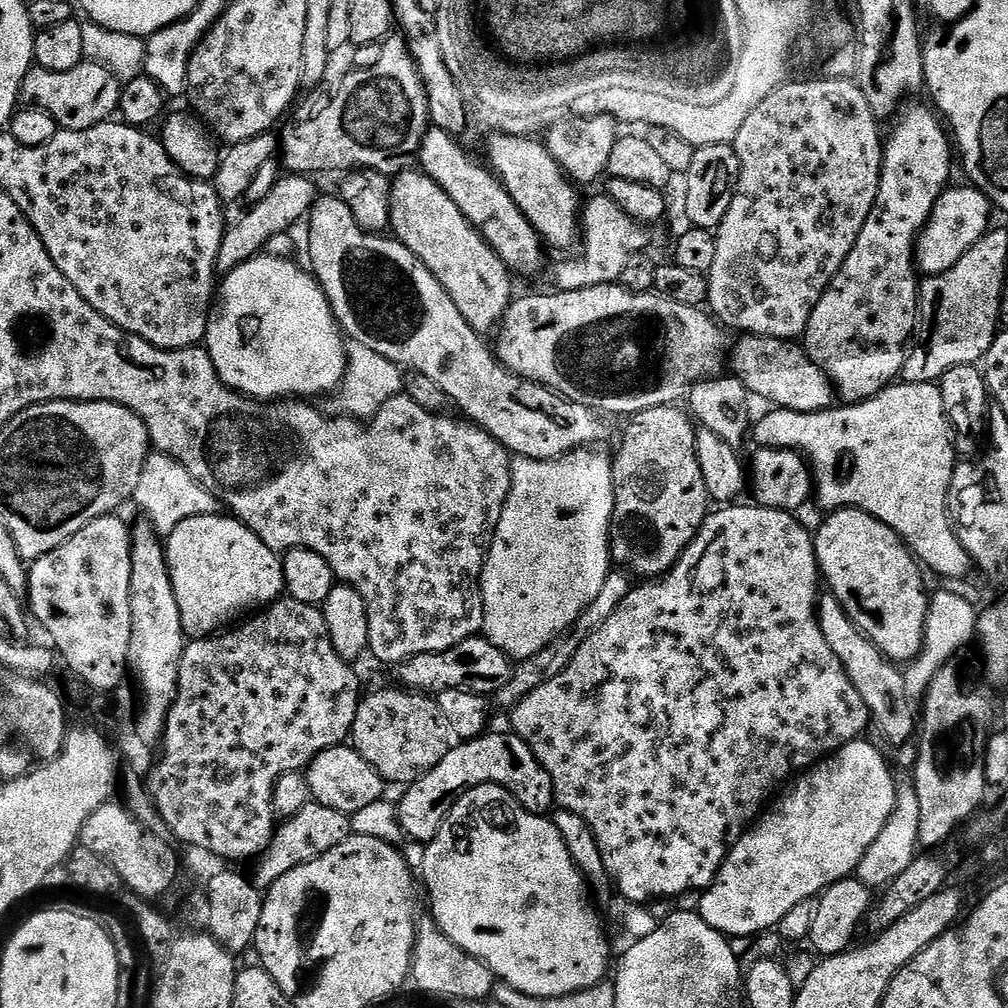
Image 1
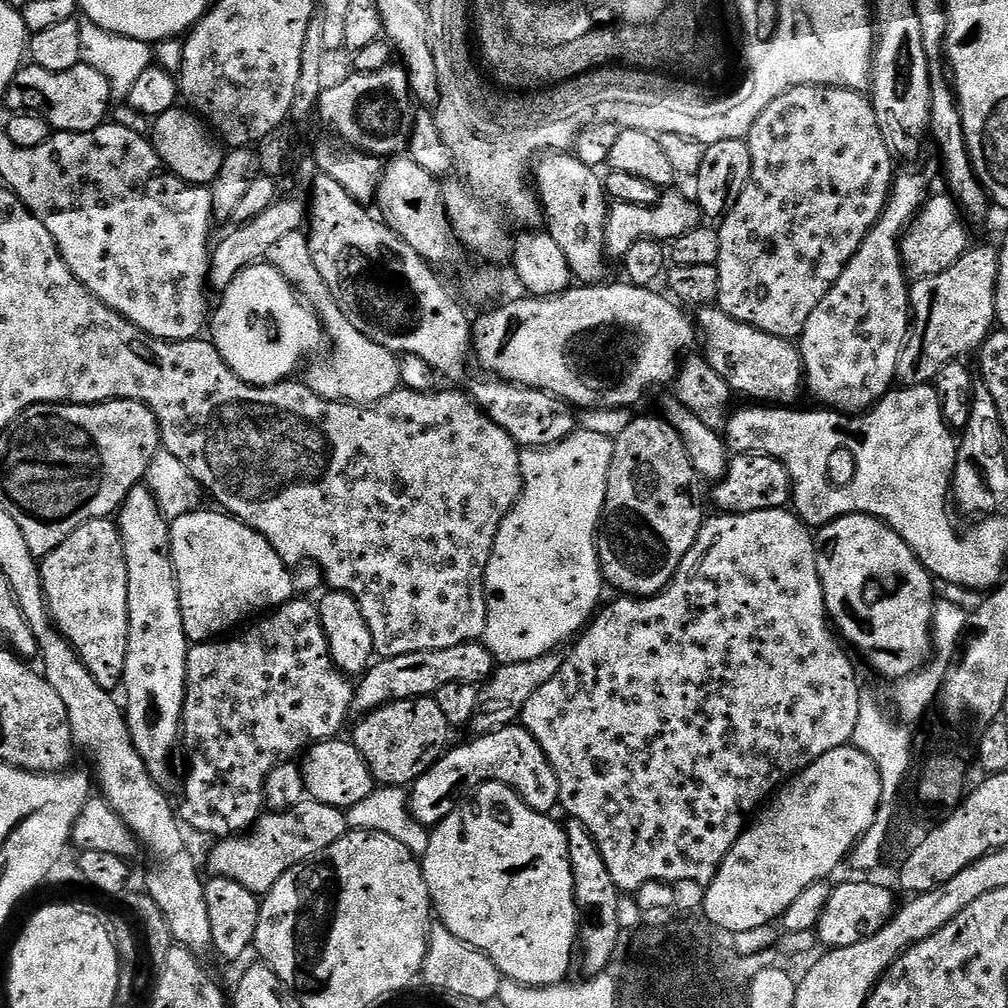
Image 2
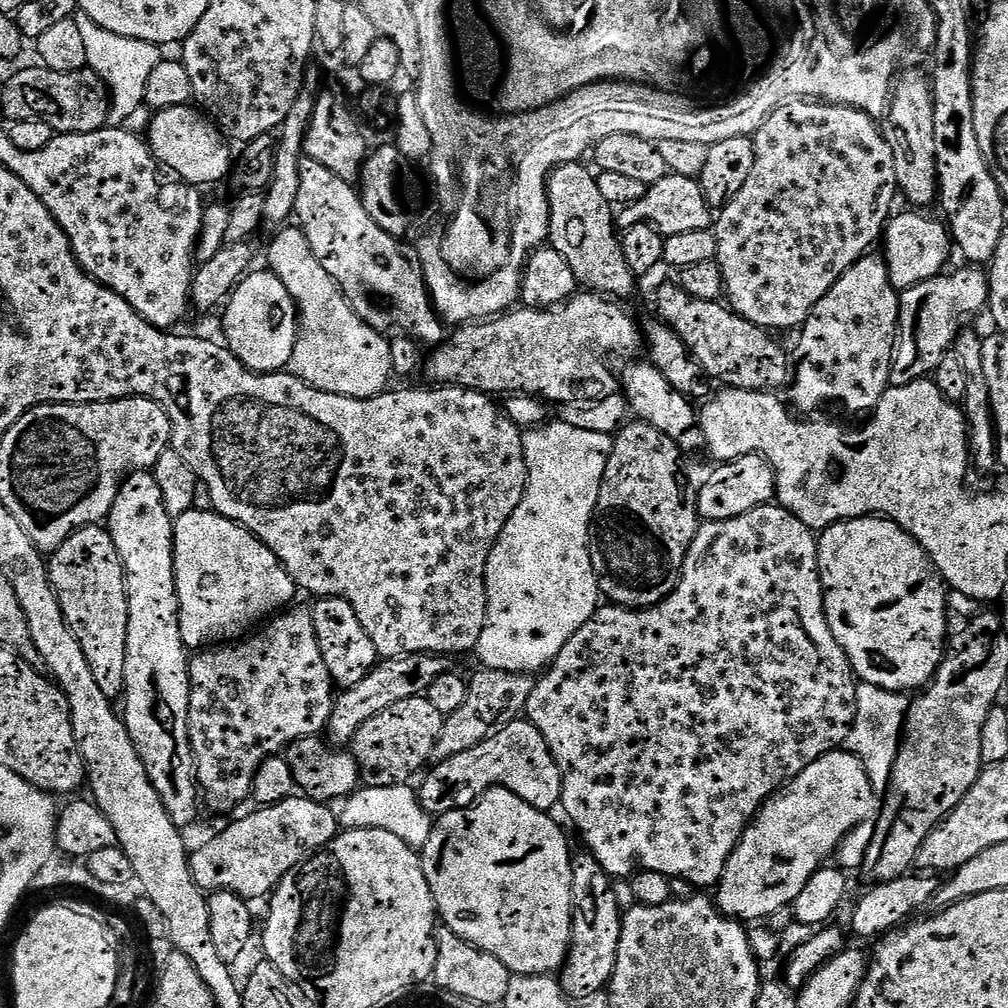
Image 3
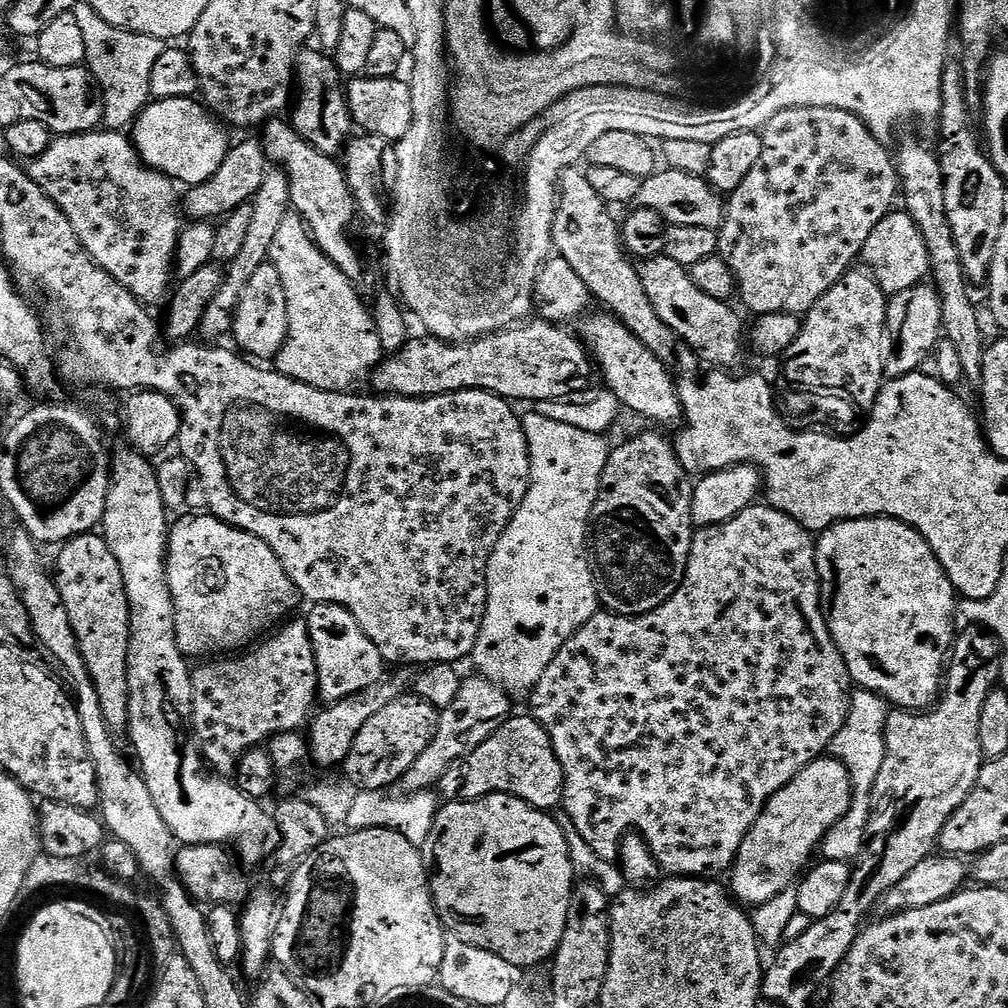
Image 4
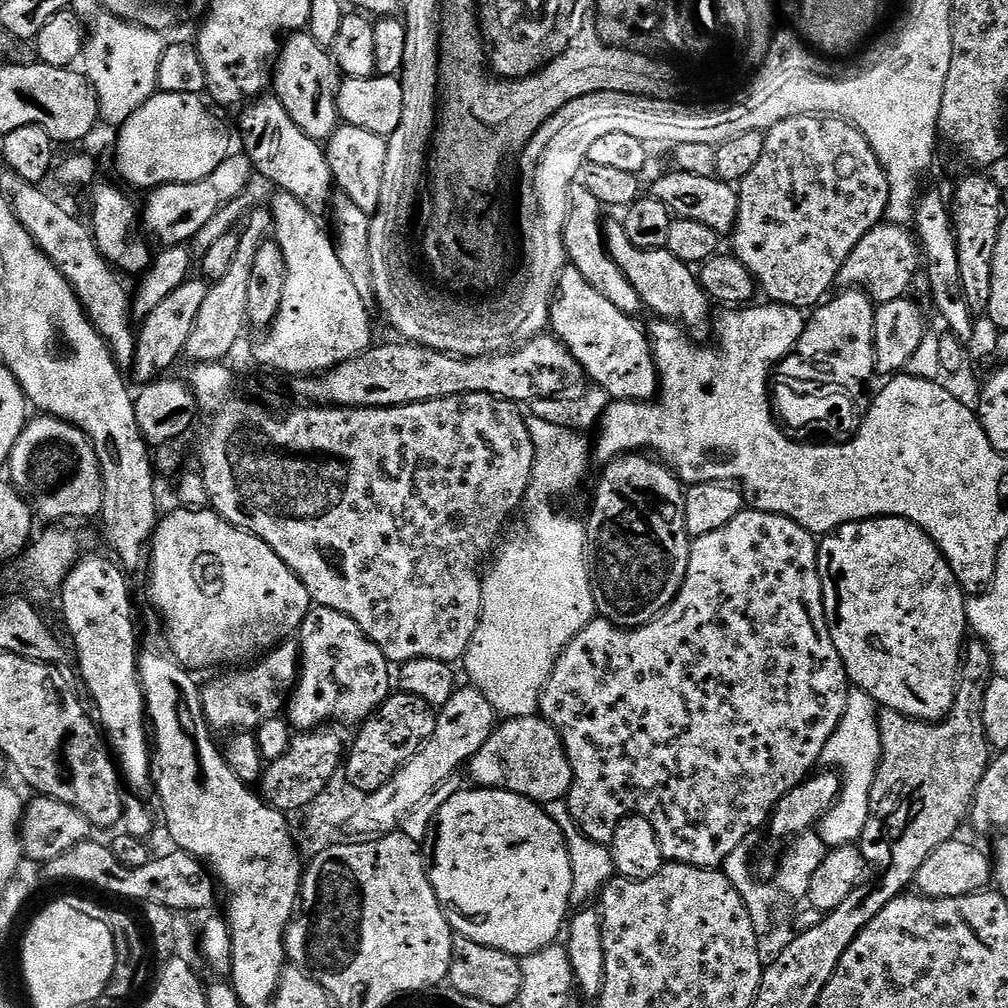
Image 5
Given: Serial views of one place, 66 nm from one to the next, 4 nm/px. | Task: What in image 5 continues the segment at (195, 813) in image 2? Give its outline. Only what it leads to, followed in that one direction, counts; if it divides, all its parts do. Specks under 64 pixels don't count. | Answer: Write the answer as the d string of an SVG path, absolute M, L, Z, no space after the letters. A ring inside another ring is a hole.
M289 638L272 651L265 652L255 662L225 672L228 672L225 676L216 676L208 685L203 685L200 701L204 721L216 734L258 729L262 722L275 720L285 711L286 697L300 674L300 645Z

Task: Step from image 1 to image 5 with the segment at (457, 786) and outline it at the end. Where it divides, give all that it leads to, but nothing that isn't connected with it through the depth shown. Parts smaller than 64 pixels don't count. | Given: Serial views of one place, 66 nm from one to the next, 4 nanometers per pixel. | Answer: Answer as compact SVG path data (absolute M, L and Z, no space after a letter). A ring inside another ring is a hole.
M539 715L504 720L488 739L486 746L482 746L482 750L478 750L478 754L474 754L474 758L468 761L466 776L468 780L472 779L471 783L475 787L504 788L507 792L525 796L528 800L535 800L541 806L547 806L555 800L564 800L572 788L570 758L566 754L562 738L555 726Z

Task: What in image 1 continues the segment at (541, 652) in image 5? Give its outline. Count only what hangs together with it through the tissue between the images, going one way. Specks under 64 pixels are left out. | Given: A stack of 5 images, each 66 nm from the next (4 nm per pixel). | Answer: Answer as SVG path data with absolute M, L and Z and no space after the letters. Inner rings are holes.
M577 450L568 452L553 460L531 460L525 456L517 456L512 462L512 485L506 498L506 506L502 510L502 518L492 536L492 542L484 562L484 572L480 575L480 593L484 599L483 635L498 650L502 650L513 661L519 662L538 654L551 640L557 640L594 602L598 590L602 590L602 582L606 582L610 571L610 553L608 551L608 527L612 521L612 511L616 501L616 491L612 489L612 466L609 457L599 456L596 450Z

